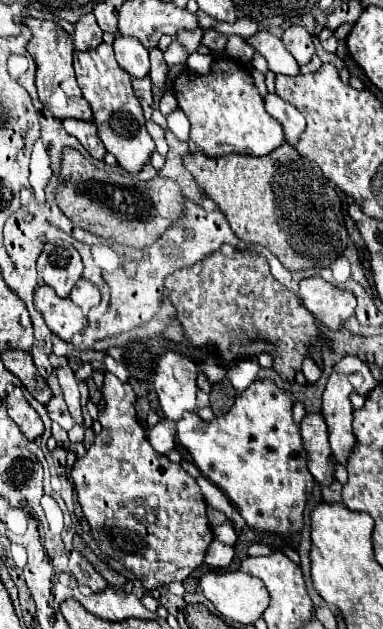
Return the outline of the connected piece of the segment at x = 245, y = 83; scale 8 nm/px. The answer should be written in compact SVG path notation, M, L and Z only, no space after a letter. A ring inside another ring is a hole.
M230 57L214 59L208 75L198 75L190 69L184 69L174 81L174 91L178 105L192 123L190 139L208 157L230 153L268 155L284 143L282 125L266 113L264 99L254 87L250 73L242 63Z

